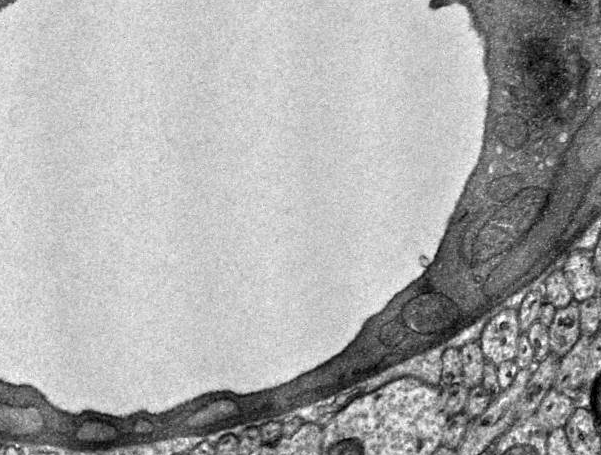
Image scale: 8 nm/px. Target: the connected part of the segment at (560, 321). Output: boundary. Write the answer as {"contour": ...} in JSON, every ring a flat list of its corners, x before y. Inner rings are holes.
{"contour":[[573,299,564,308,556,309,548,327,550,352,562,358,580,337,579,303]]}

